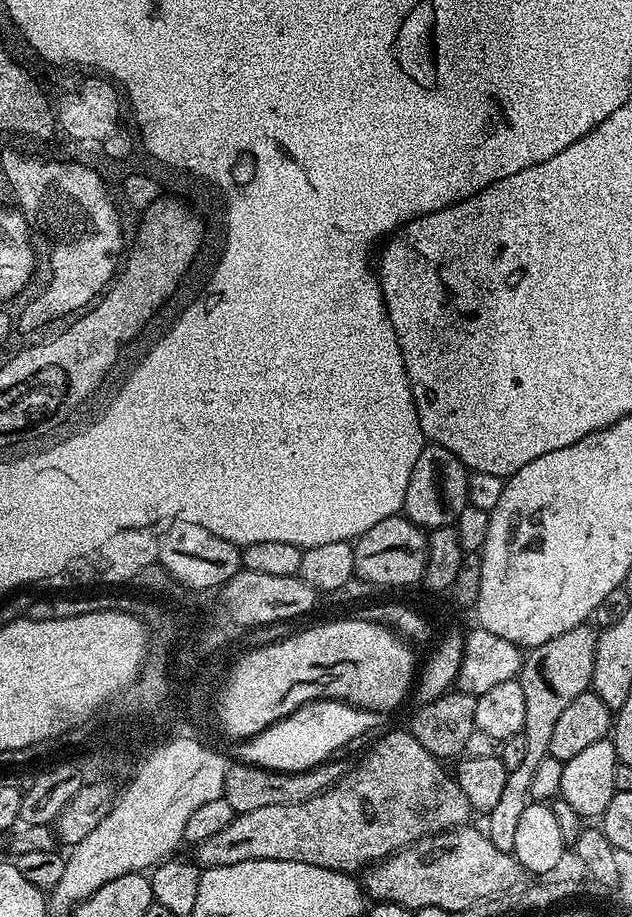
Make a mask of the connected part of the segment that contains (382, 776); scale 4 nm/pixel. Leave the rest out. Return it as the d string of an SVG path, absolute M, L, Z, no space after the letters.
M411 731L388 732L368 753L364 756L364 761L357 768L349 767L340 781L326 792L319 792L314 798L306 802L298 802L290 806L261 806L258 810L241 812L233 815L230 826L223 830L218 830L211 838L206 838L202 844L195 845L194 859L201 869L221 868L222 866L234 866L238 862L250 862L251 860L281 860L282 862L306 862L306 866L322 866L326 870L335 872L347 872L349 874L359 873L361 870L373 865L378 860L384 860L387 856L393 856L401 848L409 847L418 840L423 840L426 836L431 836L437 832L447 832L449 828L459 828L469 823L468 815L473 815L473 808L468 804L466 794L457 786L455 779L443 768L441 761L435 756L431 756L422 746L422 742L415 740Z

